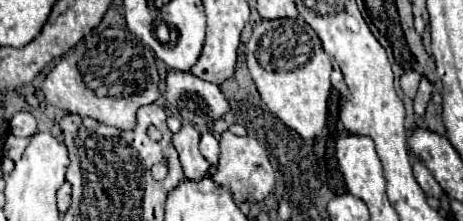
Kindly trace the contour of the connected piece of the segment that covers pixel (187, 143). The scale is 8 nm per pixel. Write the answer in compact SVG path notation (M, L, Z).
M182 123L180 131L174 133L170 139L174 149L178 151L184 175L194 181L200 179L210 169L210 163L202 157L198 149L198 141L200 141L200 131L190 123Z

